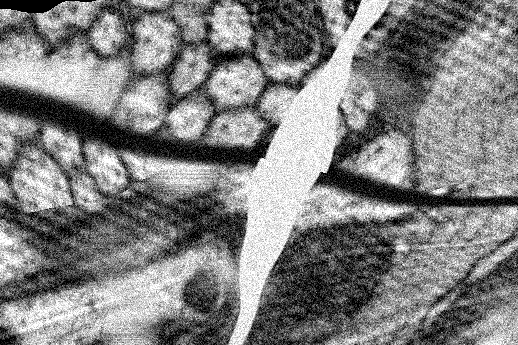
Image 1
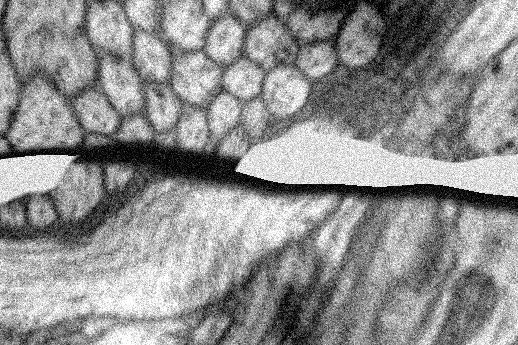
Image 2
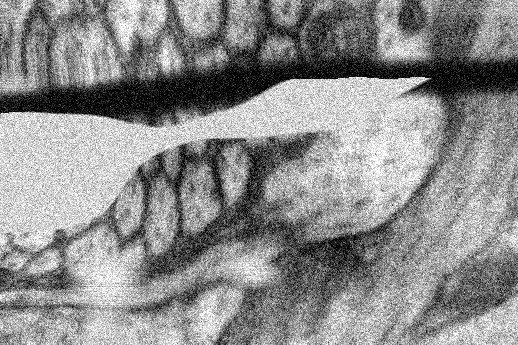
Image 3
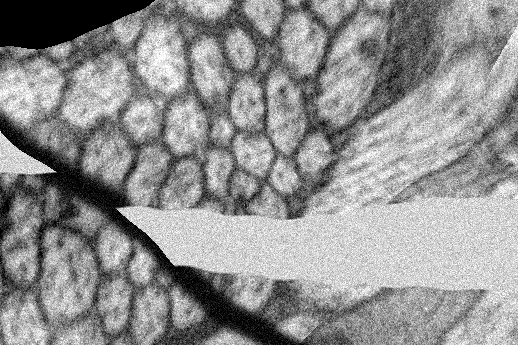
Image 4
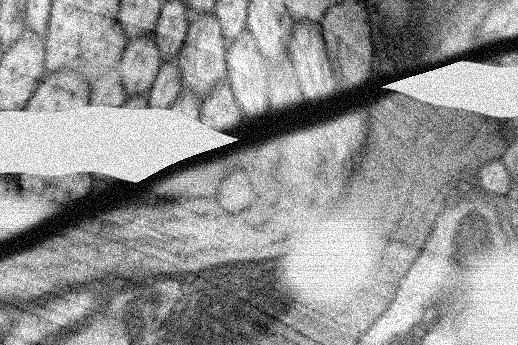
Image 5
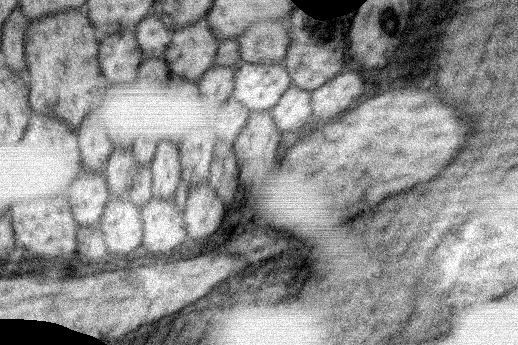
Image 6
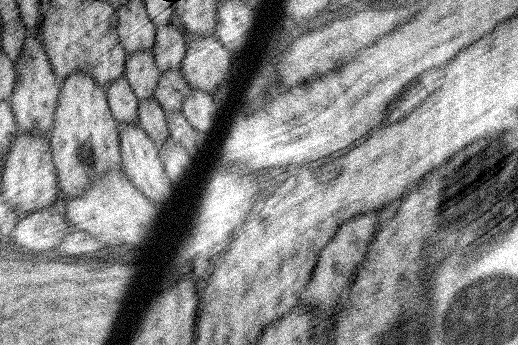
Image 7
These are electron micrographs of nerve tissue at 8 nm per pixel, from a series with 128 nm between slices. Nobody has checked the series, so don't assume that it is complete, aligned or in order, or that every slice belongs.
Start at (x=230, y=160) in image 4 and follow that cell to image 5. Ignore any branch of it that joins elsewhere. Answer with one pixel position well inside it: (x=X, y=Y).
(x=232, y=4)

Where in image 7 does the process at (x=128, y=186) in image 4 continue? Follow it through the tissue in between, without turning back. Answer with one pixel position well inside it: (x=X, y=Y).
(x=169, y=49)

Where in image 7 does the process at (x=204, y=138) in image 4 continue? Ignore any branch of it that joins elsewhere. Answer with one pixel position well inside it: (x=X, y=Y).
(x=195, y=6)

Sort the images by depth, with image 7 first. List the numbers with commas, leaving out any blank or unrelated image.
7, 2, 5, 1, 3, 6, 4

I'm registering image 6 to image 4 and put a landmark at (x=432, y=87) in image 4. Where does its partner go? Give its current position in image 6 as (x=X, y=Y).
(x=447, y=88)

